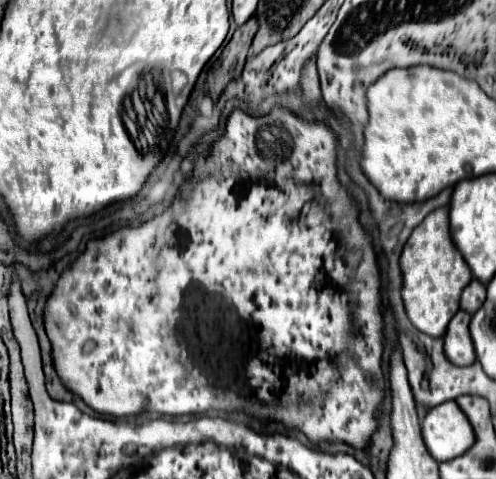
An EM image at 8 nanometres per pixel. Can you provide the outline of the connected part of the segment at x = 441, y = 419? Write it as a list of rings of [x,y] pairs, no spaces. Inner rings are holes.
[[[454,401],[432,407],[422,421],[422,439],[428,453],[438,461],[450,461],[474,441],[466,415]]]

